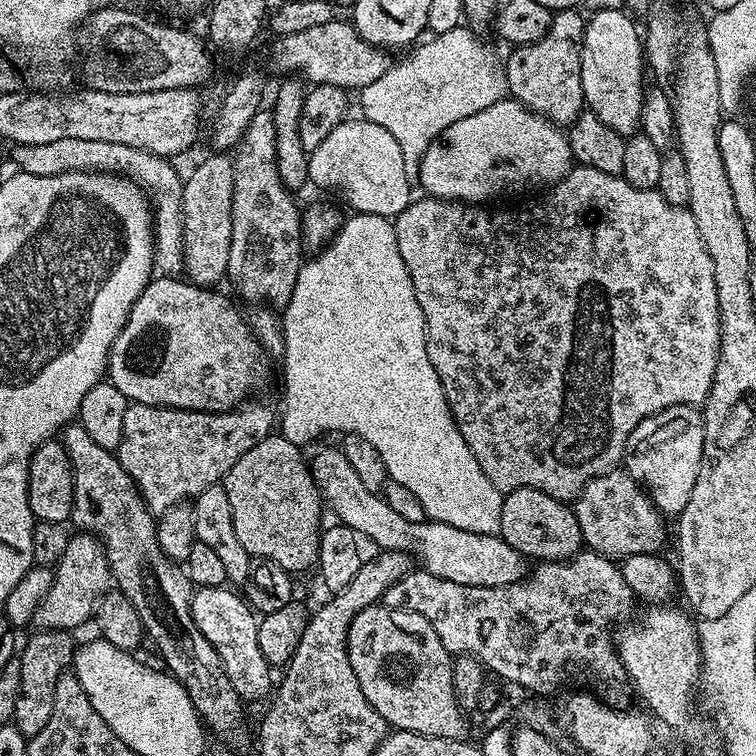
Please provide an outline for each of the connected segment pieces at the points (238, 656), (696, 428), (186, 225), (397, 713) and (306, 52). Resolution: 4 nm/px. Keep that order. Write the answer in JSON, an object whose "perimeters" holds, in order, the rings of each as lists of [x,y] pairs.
{"perimeters":[[[[231,587],[196,588],[192,593],[192,613],[194,622],[202,634],[206,634],[206,642],[218,650],[218,658],[222,658],[222,666],[226,670],[226,678],[238,690],[245,701],[251,702],[268,691],[273,691],[273,665],[268,664],[258,648],[258,616],[253,612],[248,601],[239,591],[231,592]]],[[[679,404],[647,416],[638,422],[638,426],[634,426],[624,447],[622,468],[647,491],[653,506],[661,514],[676,518],[686,502],[690,502],[690,494],[694,494],[694,482],[698,482],[703,457],[703,411],[691,404]]],[[[228,154],[208,156],[184,180],[182,230],[184,231],[183,275],[191,283],[216,286],[228,274],[230,262],[230,226],[234,198],[233,157]]],[[[383,602],[371,604],[362,610],[362,614],[358,614],[358,618],[354,618],[350,626],[348,653],[350,666],[354,666],[354,678],[358,678],[362,694],[366,694],[366,702],[370,702],[370,706],[374,706],[374,710],[378,710],[378,714],[382,714],[384,721],[393,729],[423,736],[441,736],[447,740],[465,739],[465,713],[454,694],[453,653],[442,646],[438,630],[434,630],[434,626],[430,626],[422,614],[408,612],[405,608],[388,608]]],[[[334,18],[322,26],[313,26],[310,30],[298,30],[298,34],[276,36],[273,41],[272,49],[268,52],[269,62],[278,71],[284,72],[280,74],[302,74],[303,79],[313,85],[329,84],[345,90],[359,90],[370,86],[370,82],[374,82],[375,79],[382,78],[382,74],[386,74],[386,70],[394,63],[393,57],[388,57],[391,55],[385,49],[363,40],[358,30],[347,19]]]]}

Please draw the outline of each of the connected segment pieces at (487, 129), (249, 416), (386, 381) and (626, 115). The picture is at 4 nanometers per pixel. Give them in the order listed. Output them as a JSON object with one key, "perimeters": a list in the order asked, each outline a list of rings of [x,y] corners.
{"perimeters":[[[[505,98],[494,102],[494,106],[486,106],[486,110],[478,110],[478,114],[470,114],[470,118],[462,118],[454,122],[443,132],[439,138],[433,142],[426,150],[426,154],[420,159],[419,187],[422,186],[427,195],[437,196],[439,200],[459,200],[461,204],[483,205],[491,196],[500,196],[507,188],[540,188],[557,184],[560,179],[573,167],[572,151],[568,145],[567,135],[557,125],[551,124],[545,116],[540,116],[537,112],[530,111],[526,105],[519,104],[517,100]]],[[[249,398],[236,408],[231,408],[228,412],[191,412],[190,410],[182,410],[181,408],[161,408],[159,404],[133,404],[129,403],[126,410],[126,426],[122,426],[122,442],[114,449],[116,456],[122,462],[122,470],[126,470],[130,474],[130,478],[136,481],[136,489],[140,492],[140,496],[148,504],[154,514],[163,514],[168,508],[172,508],[175,504],[183,504],[191,501],[199,496],[202,490],[206,490],[210,486],[221,483],[227,476],[230,466],[234,466],[234,462],[238,462],[238,458],[242,458],[242,454],[246,454],[246,450],[250,450],[254,446],[258,446],[258,442],[262,442],[262,438],[273,435],[274,425],[277,423],[277,413],[272,413],[272,408],[268,404],[263,404],[260,400]]],[[[352,214],[341,223],[338,234],[325,248],[315,253],[313,260],[305,259],[300,266],[298,282],[294,282],[294,294],[290,294],[290,302],[282,309],[282,331],[284,333],[284,416],[279,417],[278,432],[290,442],[304,446],[307,440],[315,438],[319,432],[340,432],[347,434],[356,432],[378,454],[382,454],[382,462],[386,462],[388,479],[406,486],[418,502],[422,502],[422,510],[429,521],[446,523],[458,530],[472,531],[474,534],[497,535],[502,522],[502,502],[504,496],[496,489],[494,482],[482,474],[482,466],[478,466],[478,458],[470,454],[470,446],[466,446],[466,438],[458,430],[448,405],[446,394],[442,390],[442,382],[434,370],[426,350],[426,322],[422,314],[422,306],[418,306],[418,298],[414,298],[414,282],[410,282],[410,274],[402,262],[402,254],[398,254],[398,238],[395,223],[387,216],[365,216]]],[[[623,7],[595,9],[592,16],[587,17],[584,37],[580,43],[582,94],[587,111],[602,118],[610,130],[625,138],[640,128],[646,91],[646,57],[642,32],[636,29],[635,22],[627,14]]]]}

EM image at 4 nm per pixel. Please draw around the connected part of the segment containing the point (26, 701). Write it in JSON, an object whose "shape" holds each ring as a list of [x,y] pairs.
{"shape":[[[53,628],[33,631],[28,641],[23,641],[18,652],[20,661],[20,693],[12,715],[16,728],[25,738],[39,734],[50,722],[50,714],[54,714],[54,688],[58,686],[58,678],[73,667],[78,647],[72,641],[71,631],[59,632]]]}

